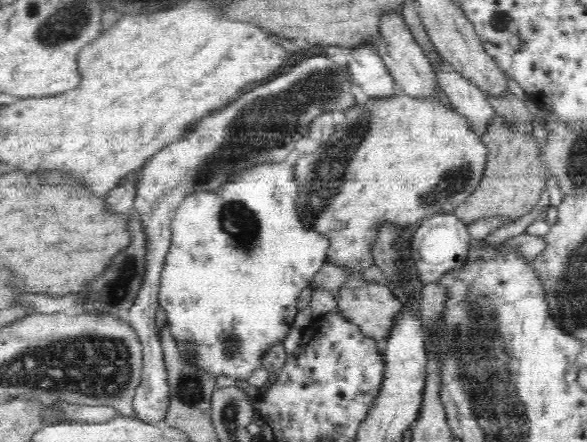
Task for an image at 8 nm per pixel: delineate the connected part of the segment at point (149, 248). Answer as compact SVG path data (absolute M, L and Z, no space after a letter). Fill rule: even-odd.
M348 63L313 70L305 74L305 78L303 66L295 66L287 74L237 94L223 107L196 120L182 138L165 146L144 165L132 207L137 227L145 237L144 268L139 292L126 317L136 329L142 344L141 382L131 402L135 418L147 424L157 424L166 419L171 408L168 370L155 328L155 313L159 276L169 248L170 228L177 208L185 198L199 192L217 194L221 187L251 168L287 163L293 157L296 142L308 136L315 119L337 110L345 113L357 105L353 83Z

